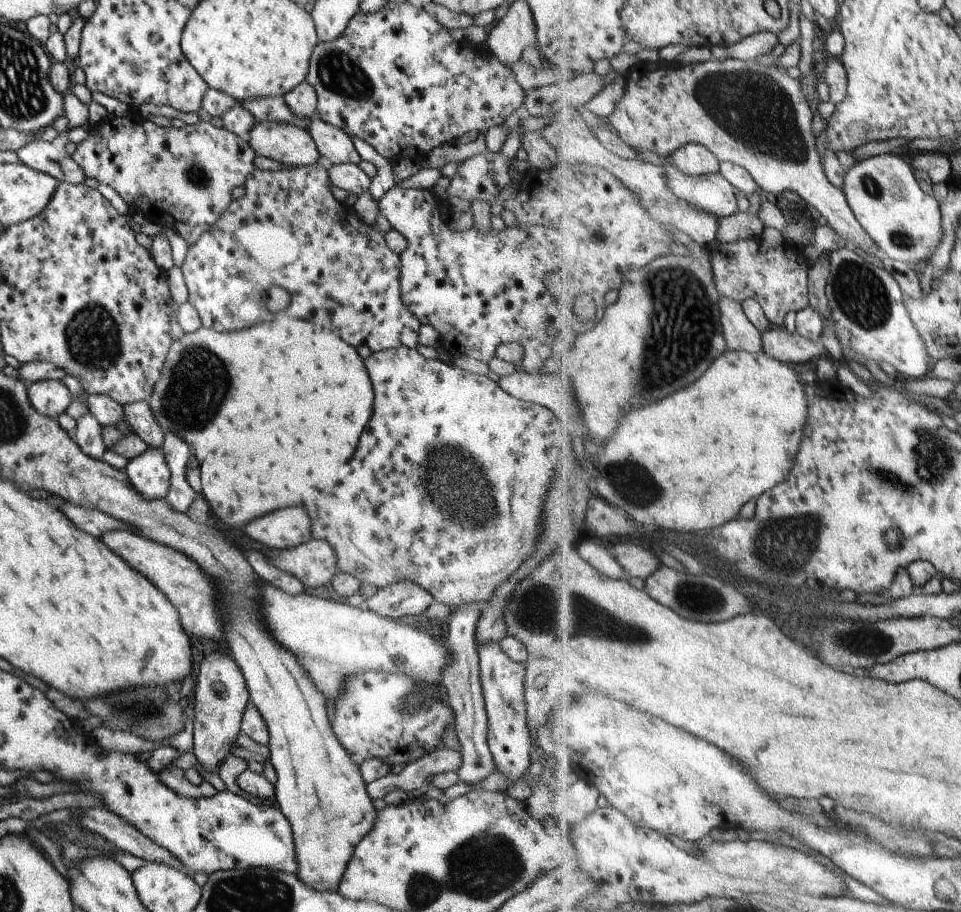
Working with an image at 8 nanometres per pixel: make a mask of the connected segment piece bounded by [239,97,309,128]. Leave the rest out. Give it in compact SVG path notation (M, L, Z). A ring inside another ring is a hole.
M255 97L242 100L239 104L257 123L279 121L306 128L309 122L307 119L297 119L292 112L289 112L286 102L281 97Z

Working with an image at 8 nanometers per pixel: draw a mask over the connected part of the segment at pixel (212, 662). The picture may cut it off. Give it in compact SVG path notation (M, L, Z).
M213 652L205 656L199 664L199 673L193 680L192 751L203 768L216 772L240 733L242 712L250 699L249 693L234 658L223 652Z

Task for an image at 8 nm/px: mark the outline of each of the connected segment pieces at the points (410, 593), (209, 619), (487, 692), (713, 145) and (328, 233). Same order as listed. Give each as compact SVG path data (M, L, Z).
M402 580L379 587L366 598L363 606L379 616L395 619L421 614L433 601L424 588L410 580Z
M109 530L98 538L111 552L115 552L125 564L129 564L131 568L135 569L138 573L141 573L151 584L158 588L163 596L171 603L171 606L179 612L179 622L183 626L183 630L187 636L193 634L197 638L207 638L207 640L213 640L213 638L219 638L221 636L221 620L219 620L219 614L217 614L217 608L215 608L215 590L213 590L213 584L209 582L209 578L189 557L186 557L183 553L167 548L166 546L157 544L152 540L145 539L141 535L137 535L131 530Z
M497 643L479 645L477 649L480 685L486 710L486 743L494 762L495 772L503 774L507 784L515 782L527 766L539 754L526 727L523 677L524 666L509 660Z
M712 58L708 61L701 63L694 63L692 65L682 65L672 62L655 62L655 63L642 63L638 62L634 71L627 77L628 86L626 88L625 96L621 99L621 102L617 104L617 108L613 113L613 116L606 122L613 128L617 134L634 149L650 150L666 157L672 155L675 151L678 151L681 147L685 147L687 143L701 143L715 153L715 156L722 163L723 161L731 161L746 168L759 183L761 193L766 197L773 197L777 194L783 194L785 190L793 190L801 196L802 203L809 203L814 206L820 214L827 220L827 223L838 233L840 238L845 240L844 242L853 242L861 250L867 252L869 255L873 250L881 252L880 246L875 242L875 239L863 228L863 225L857 220L855 213L851 210L850 204L847 202L844 190L842 188L833 186L829 182L829 178L825 176L825 170L823 170L823 163L820 162L821 156L818 152L818 146L813 138L813 112L811 112L811 106L805 98L802 84L800 79L794 79L789 74L781 73L777 70L777 67L771 67L758 63L755 60L733 59L727 58L719 61Z
M317 160L307 166L285 167L280 170L260 170L254 168L241 185L244 188L243 195L236 199L231 199L229 204L221 211L215 222L199 238L187 246L185 257L180 266L182 277L188 292L188 302L197 311L200 325L203 328L211 329L220 333L236 331L247 328L255 324L256 320L267 320L267 310L262 301L262 294L269 286L279 286L289 292L291 302L286 308L286 312L291 316L310 320L316 327L327 328L329 324L337 328L337 336L345 342L349 342L352 347L367 346L369 352L382 351L397 347L407 347L415 349L417 346L417 329L420 322L411 314L400 299L399 267L400 260L398 254L387 248L383 233L377 228L366 225L361 220L353 208L347 204L335 200L329 191L332 186L327 174L327 166L322 160Z

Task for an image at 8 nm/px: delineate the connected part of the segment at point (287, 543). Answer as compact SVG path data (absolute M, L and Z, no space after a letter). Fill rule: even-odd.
M303 508L269 512L247 522L241 529L253 542L276 551L303 544L310 539L310 520Z

